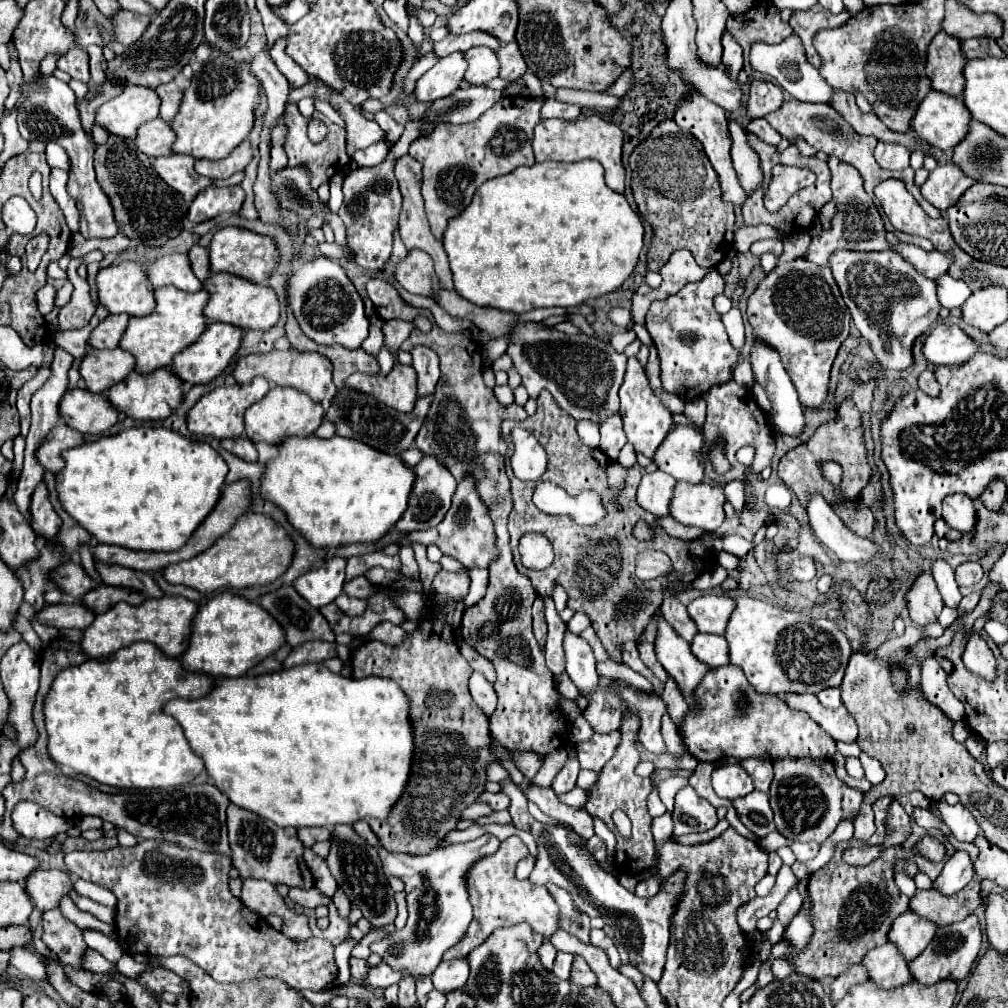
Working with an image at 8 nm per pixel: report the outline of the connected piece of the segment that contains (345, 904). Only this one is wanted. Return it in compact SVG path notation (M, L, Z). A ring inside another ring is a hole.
M338 887L338 891L336 891L336 895L332 897L332 901L336 903L336 907L338 907L338 911L340 911L340 915L342 917L346 917L348 915L348 911L350 911L350 901L348 901L348 897L344 895L344 891Z

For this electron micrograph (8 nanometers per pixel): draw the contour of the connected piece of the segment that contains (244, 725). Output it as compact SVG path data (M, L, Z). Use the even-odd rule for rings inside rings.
M296 665L292 669L282 669L270 675L258 677L236 677L236 679L218 679L216 689L202 697L202 699L172 699L164 707L166 713L174 715L184 729L184 735L190 747L204 759L208 775L214 779L214 785L228 795L232 803L242 809L254 811L256 815L274 821L280 827L328 827L334 823L352 825L354 821L372 817L372 819L386 819L392 807L396 805L396 797L404 793L404 785L408 785L408 769L412 769L412 721L408 717L408 697L396 685L396 681L386 677L364 677L364 679L350 679L338 673L332 673L326 665Z

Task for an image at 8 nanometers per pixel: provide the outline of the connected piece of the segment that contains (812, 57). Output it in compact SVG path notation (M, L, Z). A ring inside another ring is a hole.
M814 5L814 7L806 9L806 11L792 11L792 17L790 17L788 23L800 35L808 61L816 69L820 69L820 57L818 57L818 53L816 53L816 49L812 45L814 33L818 29L822 29L822 27L842 27L848 19L850 19L850 15L846 11L842 11L838 15L832 15L822 5Z

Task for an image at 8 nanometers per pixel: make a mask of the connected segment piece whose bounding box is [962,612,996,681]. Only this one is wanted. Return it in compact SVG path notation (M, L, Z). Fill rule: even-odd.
M988 612L975 621L962 659L964 659L966 669L970 669L972 673L976 673L982 679L990 679L992 681L996 677L996 659L994 659L992 651L988 649L986 641L979 635L979 631L983 628L987 620L989 620Z

